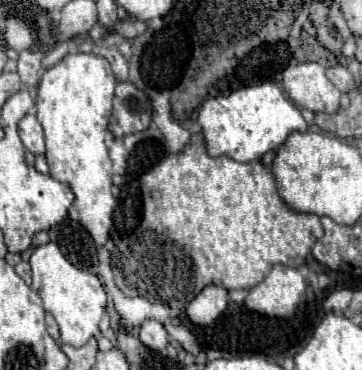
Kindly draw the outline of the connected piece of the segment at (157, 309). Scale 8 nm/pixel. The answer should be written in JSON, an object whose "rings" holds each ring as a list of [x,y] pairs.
{"rings":[[[68,54],[60,64],[48,68],[42,74],[42,82],[38,84],[36,96],[36,116],[44,128],[46,138],[46,160],[50,168],[50,176],[58,182],[70,186],[74,194],[74,202],[68,210],[68,216],[80,222],[90,236],[94,238],[98,250],[98,276],[108,292],[112,292],[114,308],[120,314],[124,326],[128,330],[140,328],[144,320],[158,320],[164,328],[170,324],[170,314],[166,304],[152,304],[146,298],[130,298],[114,284],[114,272],[110,262],[110,252],[106,250],[106,240],[110,238],[113,227],[113,212],[118,200],[112,192],[120,192],[117,185],[126,182],[122,172],[116,170],[110,158],[110,144],[114,135],[108,128],[108,120],[112,116],[112,100],[114,100],[114,86],[116,78],[112,74],[110,64],[94,54]]]}

